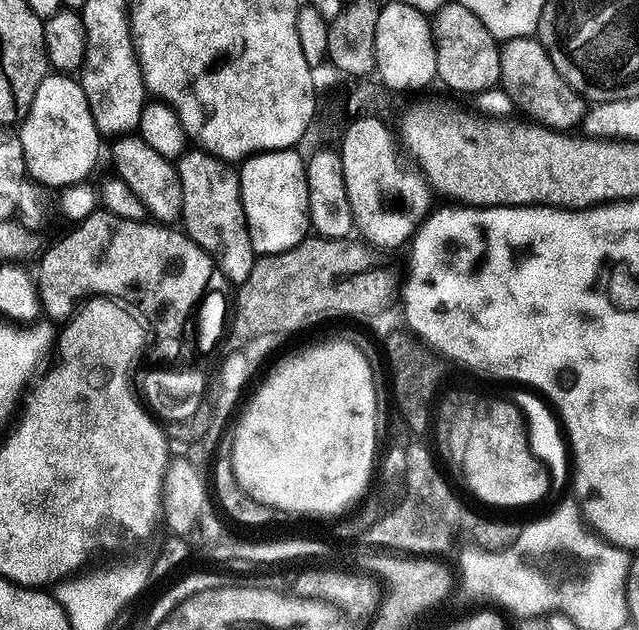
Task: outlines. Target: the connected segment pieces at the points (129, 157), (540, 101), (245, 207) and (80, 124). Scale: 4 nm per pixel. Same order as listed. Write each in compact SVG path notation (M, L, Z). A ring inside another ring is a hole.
M129 134L113 139L112 160L116 163L115 175L119 176L134 194L138 194L138 202L142 202L145 213L153 221L165 226L172 226L181 219L182 210L182 182L176 173L173 161L162 158L138 134Z
M523 36L506 40L500 44L500 82L499 87L504 89L513 105L525 112L529 121L542 124L553 130L572 130L581 123L586 111L586 101L583 96L572 89L554 70L554 62L540 45L539 39L532 36Z
M279 148L273 152L257 152L239 165L242 210L246 214L246 226L252 249L257 256L273 256L298 246L309 235L308 187L306 186L305 157L291 148Z
M49 74L45 76L34 94L34 102L30 106L30 110L18 125L18 135L21 140L27 175L37 185L49 184L53 190L59 190L70 184L87 181L88 175L96 168L102 137L94 126L94 114L90 114L90 106L86 102L86 94L82 90L79 79L73 78L71 75Z

